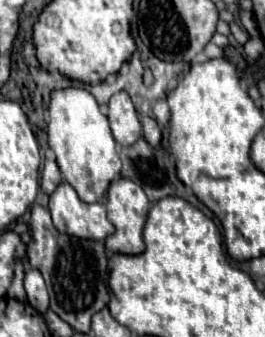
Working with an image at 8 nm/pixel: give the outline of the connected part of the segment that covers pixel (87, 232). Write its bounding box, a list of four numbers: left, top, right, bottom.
[48,183,116,241]

